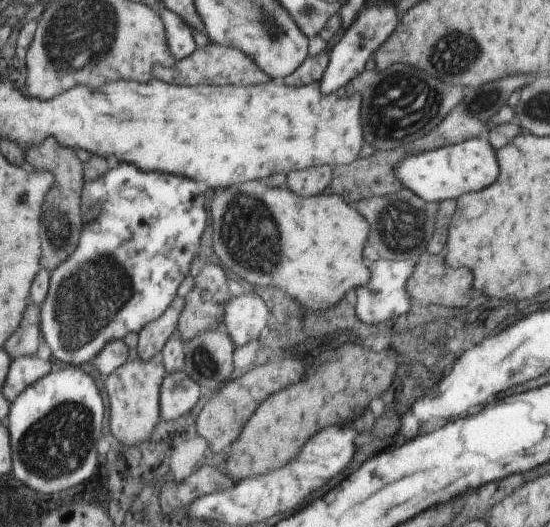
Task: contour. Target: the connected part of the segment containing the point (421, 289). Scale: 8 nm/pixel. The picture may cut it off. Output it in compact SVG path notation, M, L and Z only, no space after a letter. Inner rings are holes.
M424 252L416 262L415 271L411 271L407 281L407 292L411 299L421 304L438 304L444 307L467 307L471 303L471 283L473 273L469 269L451 269L445 265L443 252L437 255Z

